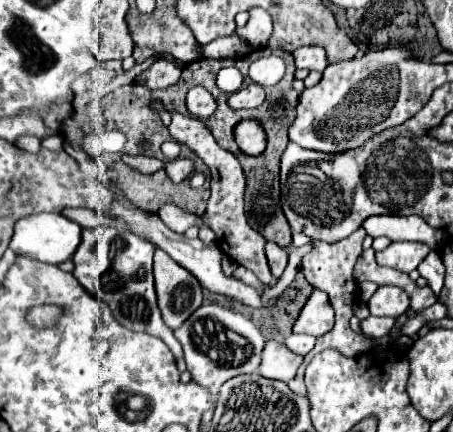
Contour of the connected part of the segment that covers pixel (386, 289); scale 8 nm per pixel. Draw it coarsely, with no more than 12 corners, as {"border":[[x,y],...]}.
{"border":[[378,287],[368,301],[370,315],[400,317],[408,295],[400,287]]}

